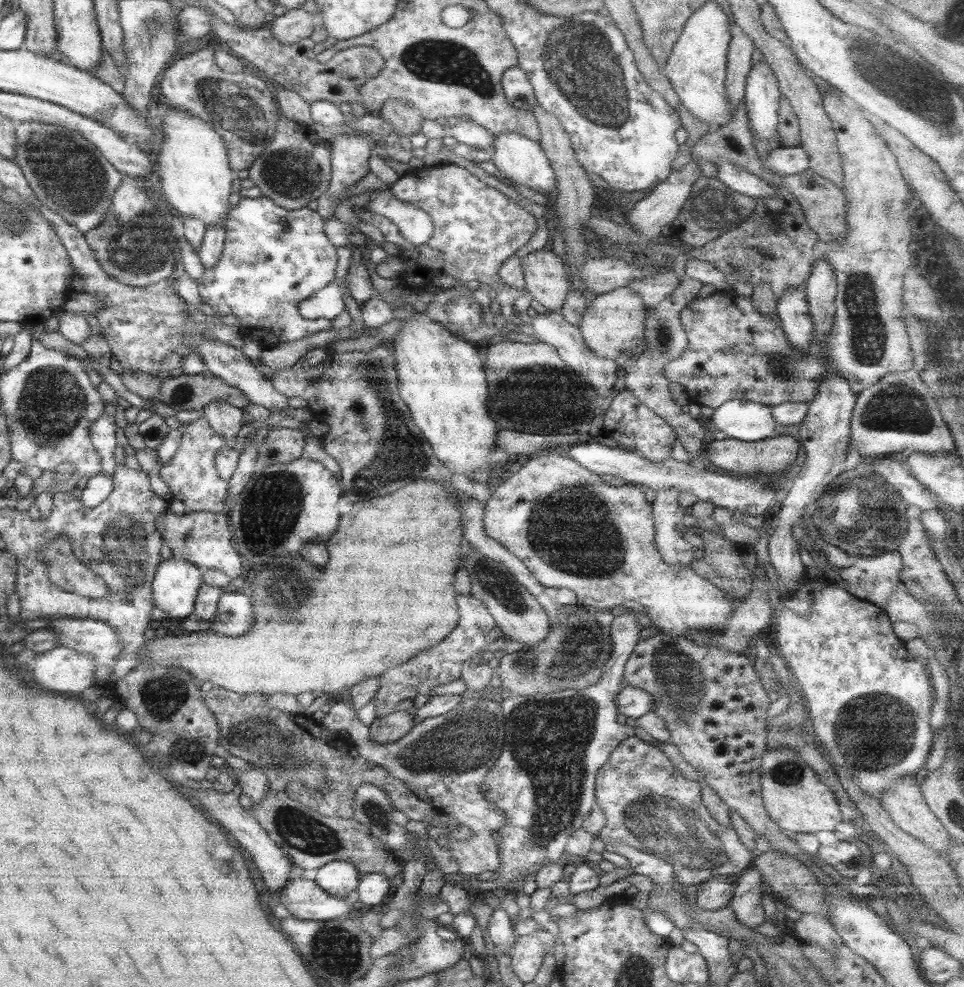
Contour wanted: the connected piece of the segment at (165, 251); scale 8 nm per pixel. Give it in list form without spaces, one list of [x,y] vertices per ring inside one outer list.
[[[126,175],[112,195],[106,217],[84,235],[105,274],[134,288],[143,289],[156,285],[162,278],[166,280],[166,276],[174,276],[177,262],[181,260],[180,244],[166,220],[166,212],[150,202],[148,190],[140,189]]]

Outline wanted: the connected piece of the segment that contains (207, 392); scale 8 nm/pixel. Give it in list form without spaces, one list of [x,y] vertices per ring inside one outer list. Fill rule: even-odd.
[[[208,370],[195,375],[182,374],[160,379],[158,400],[172,407],[176,413],[184,410],[203,411],[214,400],[239,409],[249,404],[248,397],[241,390],[224,384]]]

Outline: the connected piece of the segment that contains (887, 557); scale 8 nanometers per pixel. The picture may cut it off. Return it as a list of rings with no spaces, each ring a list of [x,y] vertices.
[[[898,551],[870,558],[855,558],[850,567],[840,570],[840,576],[850,584],[865,588],[868,592],[865,600],[884,609],[890,595],[900,585],[898,574],[902,565]]]

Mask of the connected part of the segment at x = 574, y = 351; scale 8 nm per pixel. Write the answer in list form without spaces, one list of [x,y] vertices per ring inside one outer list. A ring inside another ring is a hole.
[[[559,312],[532,313],[532,318],[532,323],[529,324],[532,328],[532,337],[543,344],[552,346],[566,366],[578,374],[583,382],[588,383],[592,389],[596,390],[596,395],[602,402],[612,394],[612,388],[617,378],[616,369],[619,367],[615,360],[598,357],[584,343],[579,328],[568,323]]]

